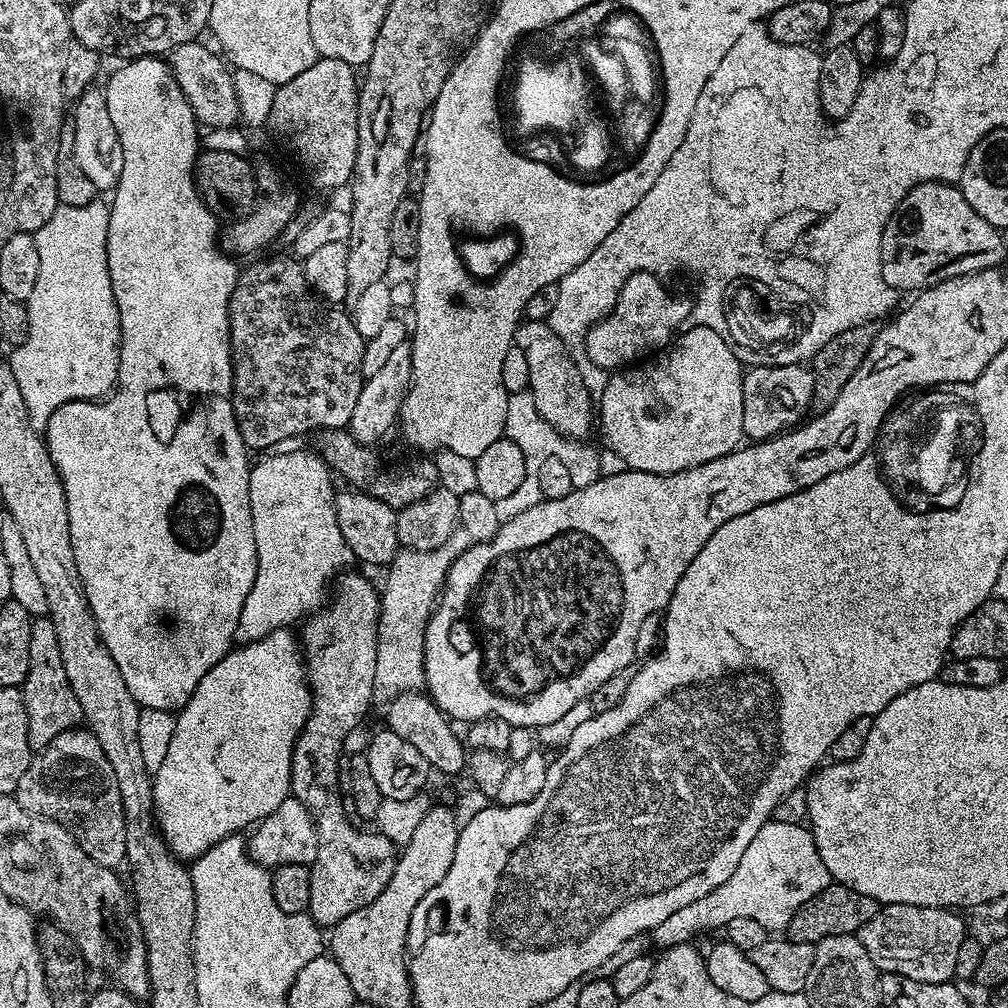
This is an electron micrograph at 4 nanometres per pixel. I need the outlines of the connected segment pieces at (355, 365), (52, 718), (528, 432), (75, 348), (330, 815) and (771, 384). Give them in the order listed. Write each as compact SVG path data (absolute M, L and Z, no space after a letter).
M264 260L245 272L243 269L228 303L232 405L242 442L250 450L274 446L282 438L304 438L307 432L347 429L366 379L362 374L366 341L358 334L351 315L340 309L343 307L333 306L315 295L308 286L303 267L292 260Z
M36 618L32 621L30 662L22 691L26 702L26 730L32 749L45 748L50 742L54 742L54 738L58 738L58 734L71 732L81 723L78 698L74 698L74 690L70 690L66 670L62 670L62 654L58 651L58 633L54 631L54 622L47 618Z
M529 391L514 392L509 395L504 436L511 439L522 450L526 462L526 472L522 484L510 499L510 506L512 506L510 512L513 516L522 514L522 510L530 510L530 506L540 503L542 497L538 486L538 470L542 470L542 462L546 462L546 458L562 454L562 459L566 462L566 470L573 472L579 479L581 476L584 484L593 484L602 475L599 454L588 445L588 442L573 440L572 437L563 436L561 432L552 429L542 418L542 414L538 414L538 406L534 406L534 398Z
M103 199L92 200L86 206L60 206L56 213L35 232L36 245L38 246L38 282L34 282L34 290L26 301L28 310L28 337L26 342L15 345L11 349L10 363L14 370L14 379L22 390L22 398L26 402L26 410L30 422L38 430L47 429L50 418L56 410L66 402L75 400L100 400L107 397L117 387L120 379L120 315L118 306L114 302L114 286L110 282L110 270L106 258L106 238L108 237L108 210L109 205Z
M348 572L344 577L342 576L335 581L335 584L337 583L336 601L333 604L325 603L323 606L317 607L303 621L304 629L298 632L298 643L306 665L308 688L312 691L312 709L306 718L306 726L300 732L300 737L294 746L291 795L304 803L316 824L318 850L316 851L316 861L310 865L312 877L310 878L308 912L320 926L337 924L342 922L342 918L346 918L346 914L354 914L354 910L358 910L362 906L370 906L370 902L374 902L374 898L378 898L378 894L382 894L382 890L386 890L386 886L394 874L398 855L397 845L392 844L390 838L386 838L375 830L359 832L348 821L349 813L346 811L346 800L342 795L342 756L340 760L340 751L344 748L344 739L363 722L368 707L374 704L376 631L380 617L381 598L377 585L375 588L366 577L359 576L356 572Z
M772 362L767 366L749 367L742 382L742 430L745 437L752 442L770 440L797 427L805 419L804 411L807 413L811 409L813 394L812 370L804 364Z

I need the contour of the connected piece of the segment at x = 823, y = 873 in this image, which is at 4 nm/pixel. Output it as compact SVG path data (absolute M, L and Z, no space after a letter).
M768 821L747 846L730 878L705 897L674 910L665 921L652 928L651 945L655 949L670 948L690 936L723 929L733 918L754 918L769 932L785 931L798 906L804 905L831 882L811 829L801 824Z

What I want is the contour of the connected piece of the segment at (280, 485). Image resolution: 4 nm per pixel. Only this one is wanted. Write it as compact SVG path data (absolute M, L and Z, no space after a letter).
M305 450L264 456L257 464L255 461L251 465L250 510L254 526L254 546L258 550L258 574L254 574L254 586L250 586L250 594L246 594L246 602L238 618L235 638L237 645L249 644L276 628L292 626L296 619L299 621L307 617L310 612L308 604L319 605L325 599L324 587L327 586L328 579L330 584L337 575L338 529L334 487L332 488L334 476L323 456L312 452Z

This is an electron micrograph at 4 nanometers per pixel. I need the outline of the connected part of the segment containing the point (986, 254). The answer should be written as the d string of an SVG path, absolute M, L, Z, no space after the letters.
M936 180L919 184L906 194L906 198L902 198L890 222L886 222L880 251L880 273L897 293L919 294L925 288L932 288L935 284L941 284L942 281L955 276L974 276L977 272L1005 263L1006 246L1000 234L1001 229L986 222L986 218L982 218L982 214L978 214L974 206L966 202L966 198L956 184L939 184Z

